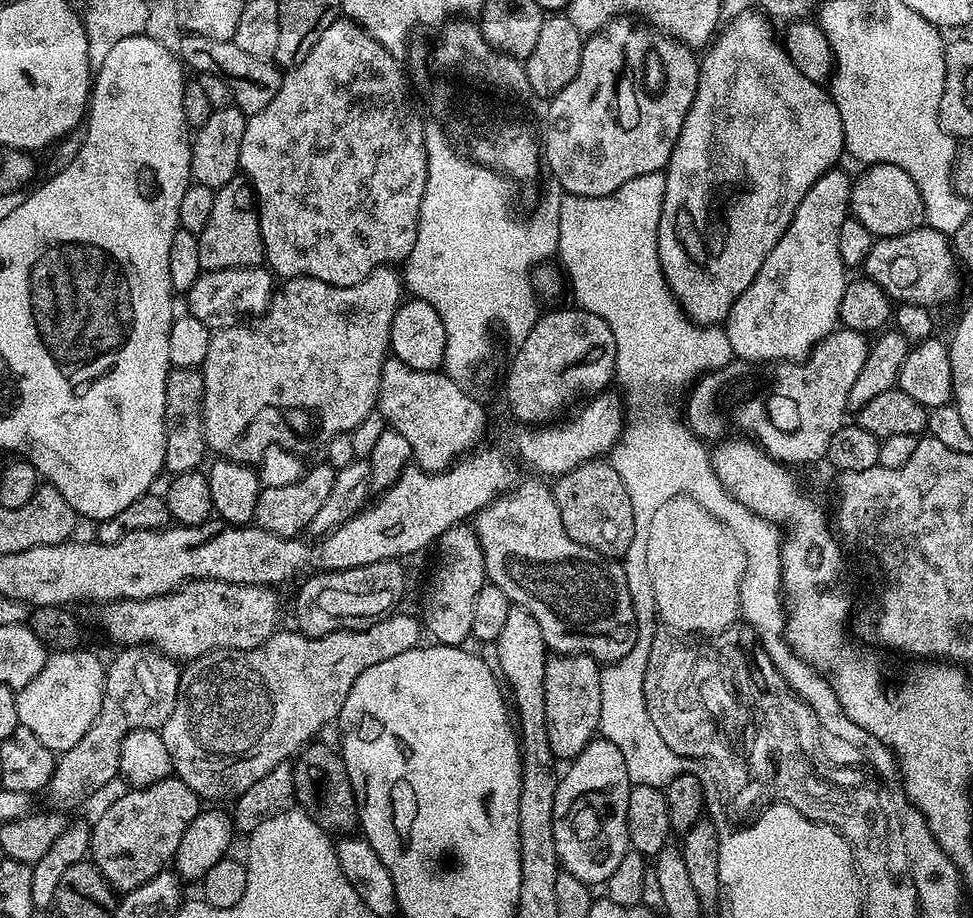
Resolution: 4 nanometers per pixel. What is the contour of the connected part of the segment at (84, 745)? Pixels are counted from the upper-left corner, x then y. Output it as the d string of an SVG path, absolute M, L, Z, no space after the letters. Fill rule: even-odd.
M146 644L124 646L117 652L120 653L112 661L108 660L106 664L105 692L102 694L101 710L94 718L93 725L78 742L74 743L74 746L59 753L56 769L46 789L46 796L56 803L53 805L57 809L69 810L68 808L74 807L75 804L82 803L87 796L102 791L112 779L117 779L120 776L120 751L126 734L139 728L158 730L164 725L166 718L170 718L170 713L174 710L174 702L178 698L180 689L181 665L171 656L166 656L163 652Z

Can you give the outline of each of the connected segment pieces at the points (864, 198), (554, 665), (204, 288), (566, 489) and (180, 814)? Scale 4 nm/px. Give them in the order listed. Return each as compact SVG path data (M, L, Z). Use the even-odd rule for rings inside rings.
M874 164L863 171L860 177L857 175L852 181L848 203L851 219L862 222L873 238L906 234L924 224L922 194L906 170L893 164Z
M549 655L546 662L544 697L546 722L550 734L550 750L557 761L571 762L600 730L602 714L602 668L589 656Z
M267 267L227 268L213 272L201 271L198 282L186 294L187 315L193 316L211 330L229 328L262 315L274 295L274 276Z
M597 458L579 464L555 481L554 491L558 514L562 514L562 526L566 526L566 534L570 534L574 542L594 550L599 556L620 558L625 555L634 538L634 506L611 462Z
M173 774L157 784L127 790L90 828L90 860L117 893L123 894L150 882L173 863L186 828L202 811L202 801L186 782Z

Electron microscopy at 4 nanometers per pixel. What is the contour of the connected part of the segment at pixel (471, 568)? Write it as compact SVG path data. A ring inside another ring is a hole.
M461 522L440 535L434 545L435 552L436 569L424 592L422 624L435 643L460 646L465 643L464 639L467 641L472 635L474 598L478 598L478 590L482 590L486 582L482 546L475 531L467 523Z

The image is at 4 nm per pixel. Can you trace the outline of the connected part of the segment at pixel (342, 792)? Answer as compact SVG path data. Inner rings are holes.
M309 742L300 749L292 764L296 804L318 826L329 834L348 834L357 827L356 795L350 786L350 774L346 770L343 755L328 744Z

